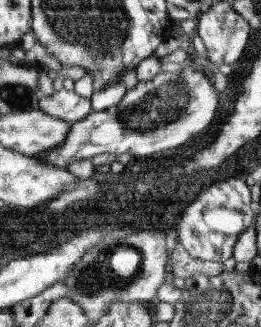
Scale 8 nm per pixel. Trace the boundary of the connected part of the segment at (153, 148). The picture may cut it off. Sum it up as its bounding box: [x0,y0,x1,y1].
[37,61,219,169]

